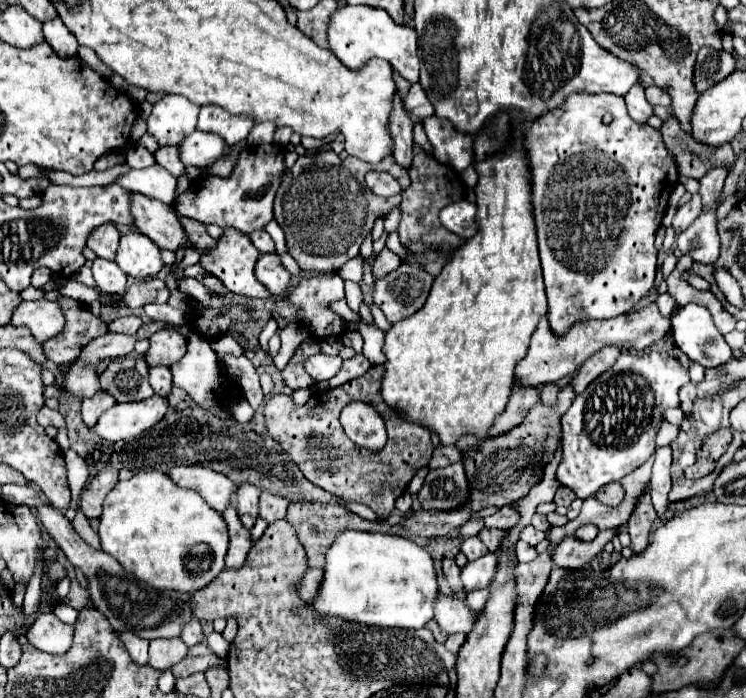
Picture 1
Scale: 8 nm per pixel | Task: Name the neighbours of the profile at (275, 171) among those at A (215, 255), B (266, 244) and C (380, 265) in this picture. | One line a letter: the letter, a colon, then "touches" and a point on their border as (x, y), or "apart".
A: touches (237, 228)
B: touches (256, 231)
C: apart

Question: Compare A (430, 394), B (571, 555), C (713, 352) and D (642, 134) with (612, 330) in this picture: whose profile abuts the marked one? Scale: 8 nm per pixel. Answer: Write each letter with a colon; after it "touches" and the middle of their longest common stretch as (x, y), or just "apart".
A: touches (528, 345)
B: apart
C: touches (671, 325)
D: touches (581, 320)

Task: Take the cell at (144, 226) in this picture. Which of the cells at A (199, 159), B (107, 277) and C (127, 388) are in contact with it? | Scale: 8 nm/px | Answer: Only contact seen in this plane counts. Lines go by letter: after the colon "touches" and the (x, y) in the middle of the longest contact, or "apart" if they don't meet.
A: apart
B: apart
C: apart

